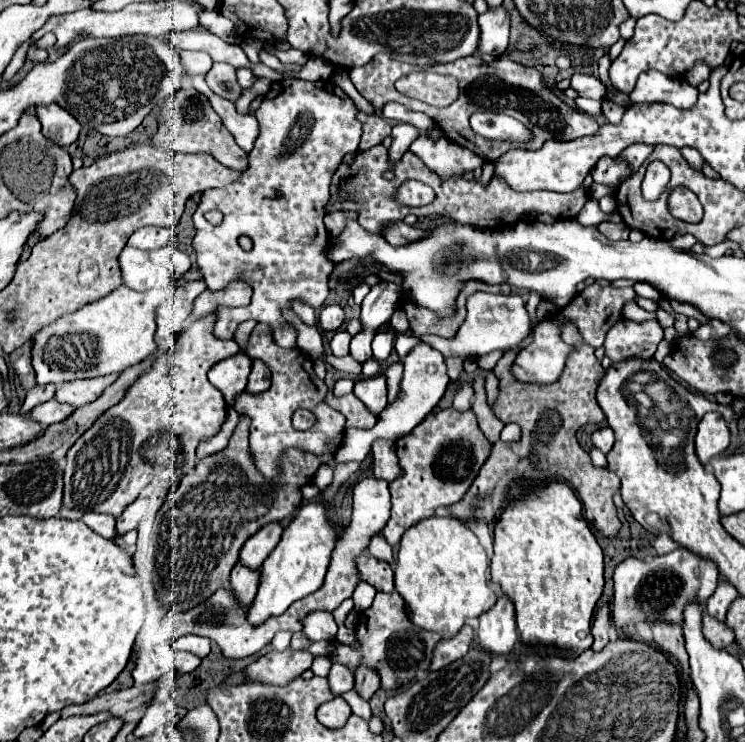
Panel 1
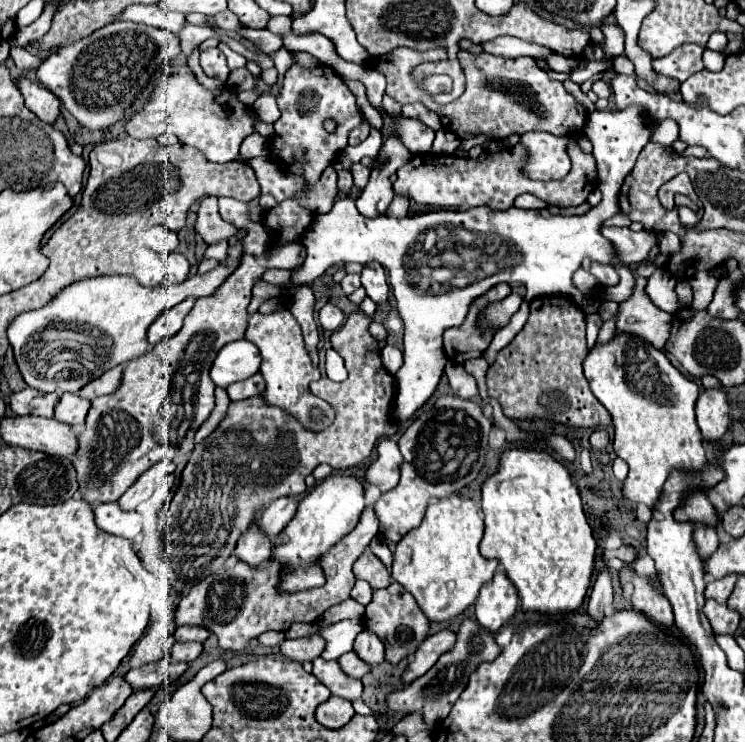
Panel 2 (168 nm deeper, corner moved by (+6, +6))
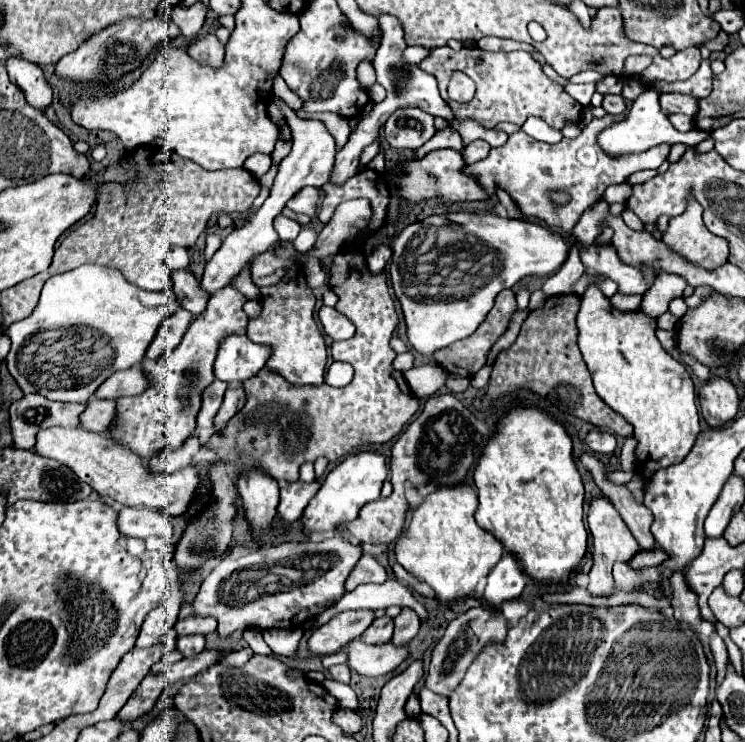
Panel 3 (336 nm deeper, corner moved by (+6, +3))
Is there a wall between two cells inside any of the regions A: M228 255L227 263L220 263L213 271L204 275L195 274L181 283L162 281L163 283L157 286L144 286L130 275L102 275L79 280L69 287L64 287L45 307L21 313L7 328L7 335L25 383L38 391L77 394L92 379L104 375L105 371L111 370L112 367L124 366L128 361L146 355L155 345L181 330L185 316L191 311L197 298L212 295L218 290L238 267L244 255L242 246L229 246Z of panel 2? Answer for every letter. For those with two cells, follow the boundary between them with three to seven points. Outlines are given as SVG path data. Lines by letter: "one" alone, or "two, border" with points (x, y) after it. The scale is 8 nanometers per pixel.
A: two, border (195, 299), (186, 297), (167, 308), (148, 327), (147, 341), (151, 348)

